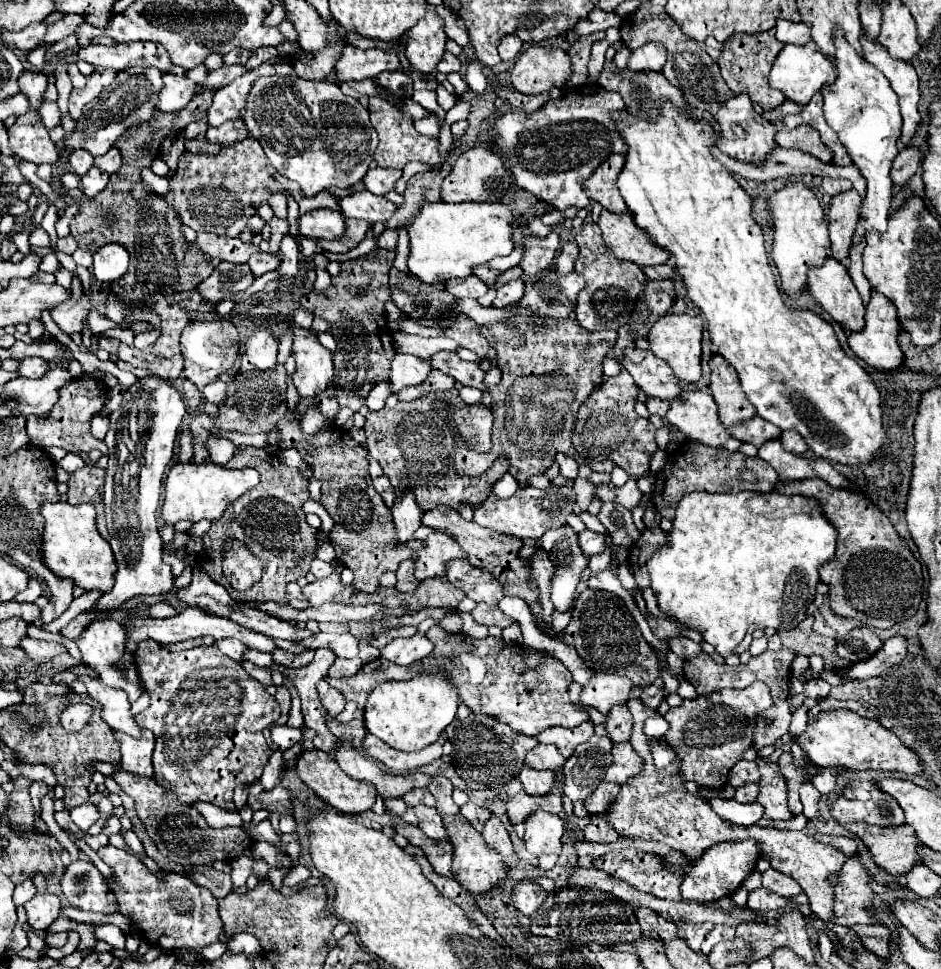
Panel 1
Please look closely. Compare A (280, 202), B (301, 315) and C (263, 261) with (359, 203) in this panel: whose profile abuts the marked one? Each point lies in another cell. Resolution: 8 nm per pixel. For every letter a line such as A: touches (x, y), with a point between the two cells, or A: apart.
A: apart
B: apart
C: apart

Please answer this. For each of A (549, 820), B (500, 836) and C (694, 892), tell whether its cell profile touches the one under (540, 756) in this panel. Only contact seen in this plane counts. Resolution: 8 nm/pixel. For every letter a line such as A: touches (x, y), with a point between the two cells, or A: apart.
A: apart
B: apart
C: apart

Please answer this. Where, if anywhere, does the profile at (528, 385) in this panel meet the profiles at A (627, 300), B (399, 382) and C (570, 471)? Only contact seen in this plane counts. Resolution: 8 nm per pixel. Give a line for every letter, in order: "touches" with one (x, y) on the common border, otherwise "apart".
A: touches (581, 327)
B: apart
C: touches (562, 452)

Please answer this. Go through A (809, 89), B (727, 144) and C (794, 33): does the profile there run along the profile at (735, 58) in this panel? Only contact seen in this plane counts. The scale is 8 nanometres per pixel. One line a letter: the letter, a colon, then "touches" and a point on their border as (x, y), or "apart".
A: touches (769, 74)
B: touches (751, 102)
C: touches (777, 38)

